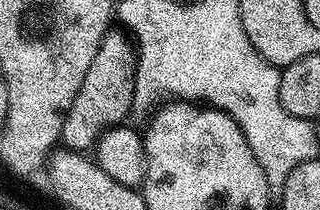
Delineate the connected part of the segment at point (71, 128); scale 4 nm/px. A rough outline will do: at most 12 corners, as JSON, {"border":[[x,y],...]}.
{"border":[[109,29],[60,142],[91,151],[132,114],[136,47]]}

